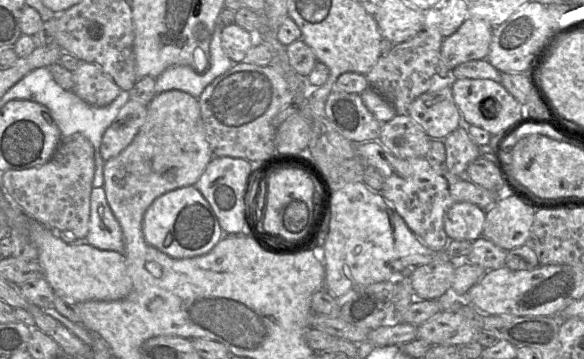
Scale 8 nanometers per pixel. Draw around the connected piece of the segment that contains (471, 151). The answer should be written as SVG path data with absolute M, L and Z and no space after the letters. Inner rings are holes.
M463 123L443 139L446 149L447 170L458 176L465 176L468 165L480 157L479 146L471 139Z

